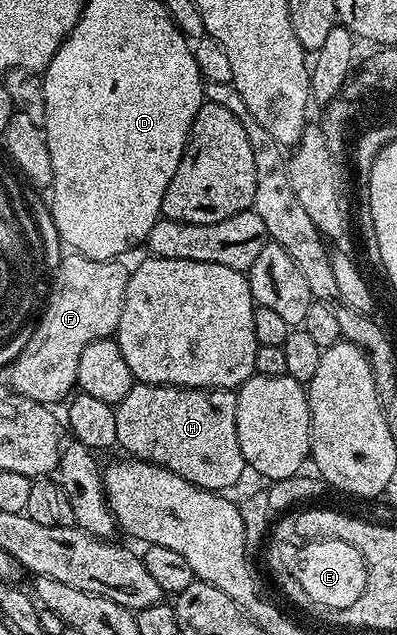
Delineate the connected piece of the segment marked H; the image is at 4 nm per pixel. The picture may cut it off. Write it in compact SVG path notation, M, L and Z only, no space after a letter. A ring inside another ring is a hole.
M135 382L132 389L128 389L128 397L124 397L114 408L116 413L116 437L117 446L123 447L127 456L142 459L146 463L154 463L158 467L167 467L172 473L184 477L190 483L202 487L206 491L217 491L219 493L229 492L229 487L234 487L242 479L242 474L247 474L246 459L240 453L240 441L236 433L236 401L237 394L230 389L203 389L200 387L161 387L151 383Z

